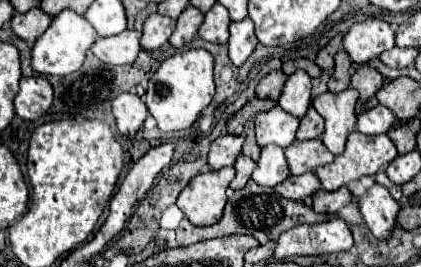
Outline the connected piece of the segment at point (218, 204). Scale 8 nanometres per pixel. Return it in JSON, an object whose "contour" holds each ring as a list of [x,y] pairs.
{"contour":[[[226,167],[220,171],[196,175],[180,193],[176,205],[184,211],[190,223],[194,225],[214,225],[222,219],[226,207],[226,191],[234,179],[234,169]]]}

